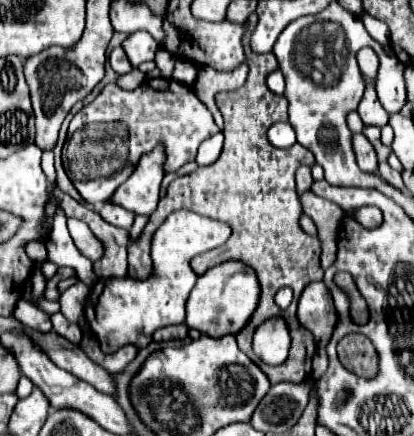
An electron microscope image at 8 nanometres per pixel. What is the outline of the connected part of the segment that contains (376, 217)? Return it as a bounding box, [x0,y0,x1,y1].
[351,207,381,229]

